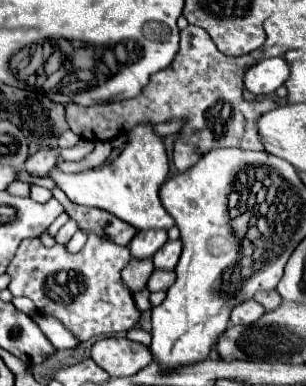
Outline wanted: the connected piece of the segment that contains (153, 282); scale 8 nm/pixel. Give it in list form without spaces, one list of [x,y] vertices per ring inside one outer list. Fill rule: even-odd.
[[[155,269],[147,281],[147,287],[151,291],[165,291],[175,283],[175,271],[163,271],[163,269]]]

